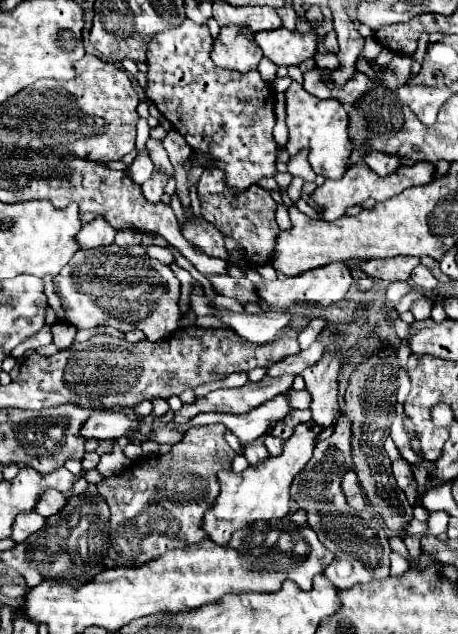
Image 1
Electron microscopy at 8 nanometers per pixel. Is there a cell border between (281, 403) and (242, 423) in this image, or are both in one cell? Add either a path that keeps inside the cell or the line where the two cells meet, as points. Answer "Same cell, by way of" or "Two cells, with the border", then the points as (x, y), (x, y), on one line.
Same cell, by way of (259, 418)

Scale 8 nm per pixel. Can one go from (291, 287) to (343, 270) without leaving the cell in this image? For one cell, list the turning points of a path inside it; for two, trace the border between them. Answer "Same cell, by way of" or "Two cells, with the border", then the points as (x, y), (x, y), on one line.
Same cell, by way of (333, 278), (342, 268)

